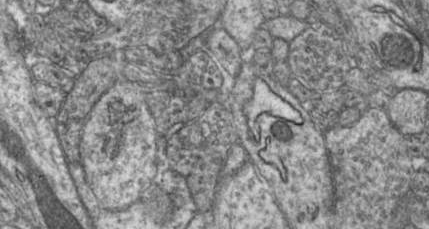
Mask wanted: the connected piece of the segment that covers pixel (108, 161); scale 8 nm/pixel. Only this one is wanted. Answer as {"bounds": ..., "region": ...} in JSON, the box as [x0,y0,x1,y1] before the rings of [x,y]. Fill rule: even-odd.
{"bounds":[80,82,157,211],"region":[[[115,82],[95,103],[82,130],[80,163],[101,206],[119,211],[138,201],[157,174],[155,120],[144,100],[140,83]]]}

